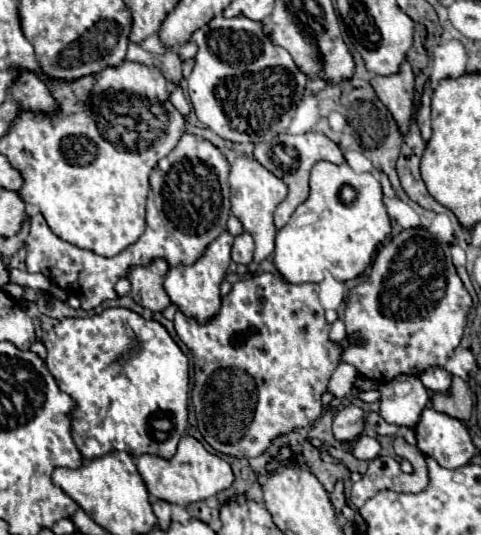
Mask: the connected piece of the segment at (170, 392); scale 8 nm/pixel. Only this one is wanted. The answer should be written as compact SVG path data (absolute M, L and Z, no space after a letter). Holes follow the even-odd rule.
M116 307L116 309L106 309L100 315L92 315L92 317L72 317L72 319L62 319L54 329L50 329L46 333L46 337L42 339L44 347L48 349L48 357L46 357L46 367L48 371L54 375L56 385L60 387L60 391L68 393L74 399L74 409L70 413L72 419L72 439L76 441L78 451L82 453L84 459L92 461L98 459L110 451L126 451L134 457L144 455L150 451L150 455L162 457L162 459L172 459L176 453L176 445L180 441L180 437L186 431L186 423L188 423L188 357L182 353L182 349L174 343L174 339L168 335L168 331L154 319L142 319L138 313ZM124 325L130 327L130 333L124 333Z

